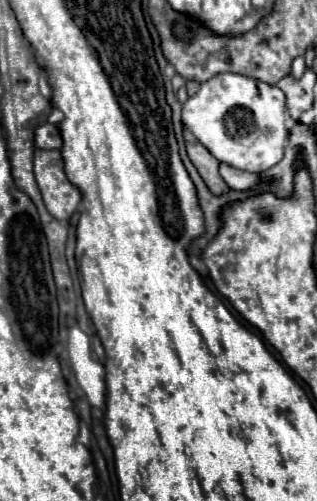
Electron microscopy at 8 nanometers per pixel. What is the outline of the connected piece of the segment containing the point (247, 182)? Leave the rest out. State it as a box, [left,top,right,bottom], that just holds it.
[219,163,259,191]

